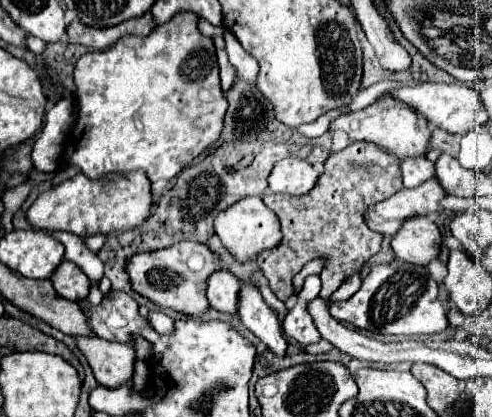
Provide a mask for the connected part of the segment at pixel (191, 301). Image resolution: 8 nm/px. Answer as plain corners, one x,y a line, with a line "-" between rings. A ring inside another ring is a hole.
182,241
168,249
134,255
128,261
126,271
130,275
132,289
142,297
148,297
158,307
168,307
190,317
202,317
210,309
206,303
206,277
220,269
216,263
218,259
220,255
210,251
204,243

